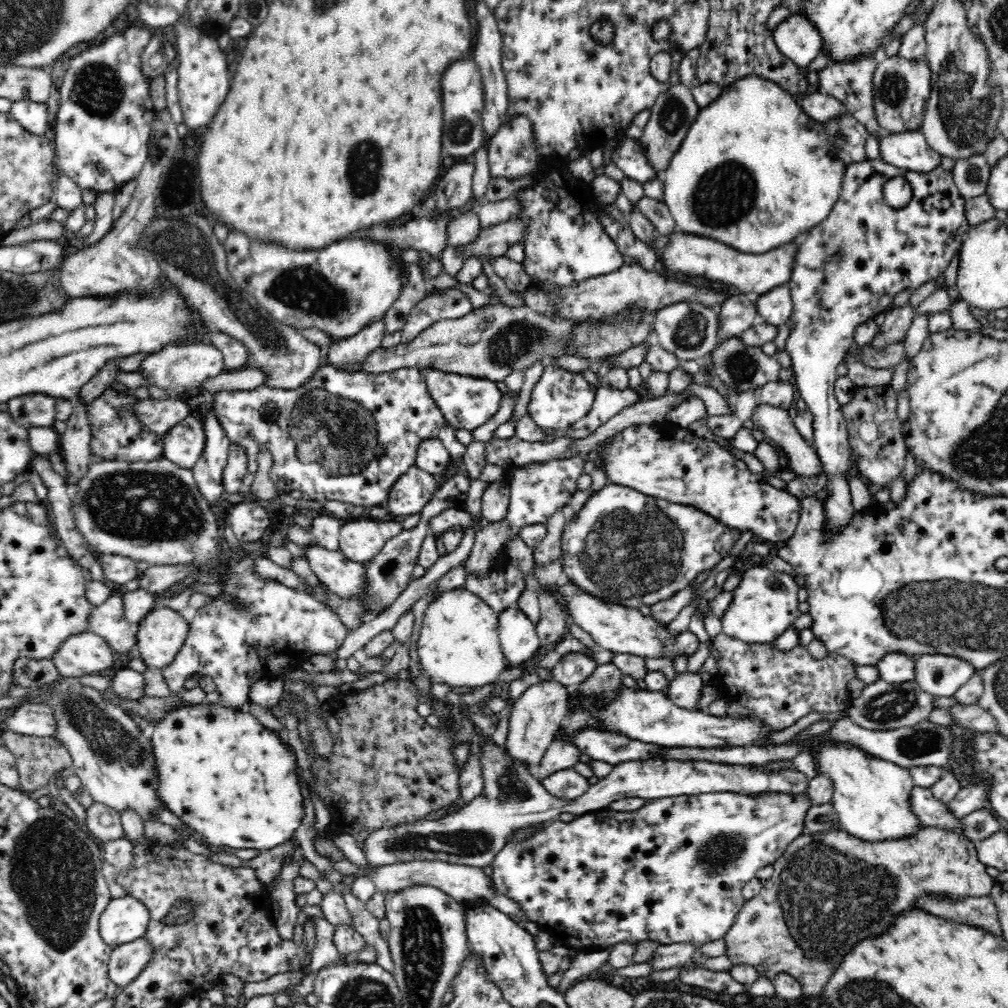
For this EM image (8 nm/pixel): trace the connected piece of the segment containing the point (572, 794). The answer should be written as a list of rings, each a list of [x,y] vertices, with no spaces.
[[[572,767],[558,770],[554,775],[544,778],[542,783],[555,798],[562,800],[578,799],[579,796],[586,794],[591,786],[587,778],[578,774]]]

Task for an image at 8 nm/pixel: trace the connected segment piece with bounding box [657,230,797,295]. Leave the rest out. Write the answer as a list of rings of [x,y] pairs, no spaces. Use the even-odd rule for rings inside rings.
[[[675,230],[668,235],[668,242],[664,248],[657,251],[657,257],[659,258],[658,265],[663,266],[664,270],[668,270],[668,274],[672,276],[686,276],[686,278],[702,276],[712,282],[728,284],[740,293],[754,292],[761,295],[789,280],[796,252],[796,240],[792,243],[781,244],[778,248],[762,254],[746,254],[713,238]]]

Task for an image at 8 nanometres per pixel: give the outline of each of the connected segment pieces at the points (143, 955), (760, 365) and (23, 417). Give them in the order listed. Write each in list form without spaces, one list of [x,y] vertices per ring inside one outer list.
[[[145,938],[115,946],[109,954],[108,976],[118,987],[130,984],[147,965],[152,949]]]
[[[740,335],[729,336],[720,341],[718,346],[708,354],[711,366],[726,386],[736,387],[740,392],[760,387],[769,382],[776,382],[782,370],[776,358],[765,354],[761,347],[744,343]]]
[[[29,394],[8,399],[2,408],[7,410],[11,417],[23,427],[50,427],[56,422],[54,402],[55,398],[50,395]]]

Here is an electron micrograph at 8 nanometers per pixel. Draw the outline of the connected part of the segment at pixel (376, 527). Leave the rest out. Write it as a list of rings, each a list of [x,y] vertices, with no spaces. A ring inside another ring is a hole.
[[[364,514],[342,522],[339,531],[341,552],[353,562],[368,564],[394,536],[405,529],[395,521],[380,522]]]

